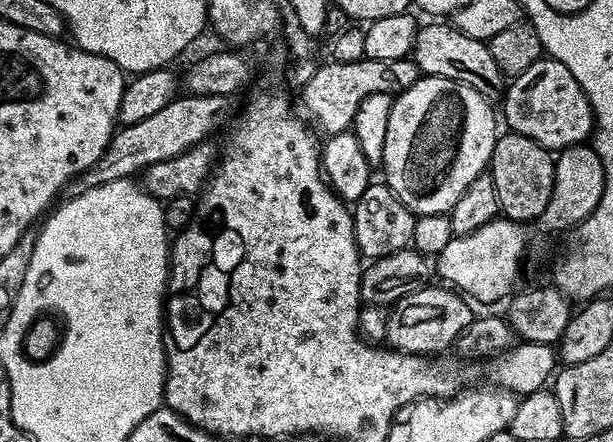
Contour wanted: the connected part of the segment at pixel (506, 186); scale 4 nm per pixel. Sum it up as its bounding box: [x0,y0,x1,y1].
[489,130,557,221]

